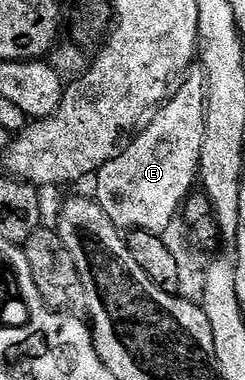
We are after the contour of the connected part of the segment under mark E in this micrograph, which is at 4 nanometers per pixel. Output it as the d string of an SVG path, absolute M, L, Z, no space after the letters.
M192 71L181 86L181 90L177 90L177 94L173 94L167 103L162 105L150 117L149 123L146 126L140 127L138 131L130 137L129 143L120 151L119 155L107 163L104 168L100 168L97 175L94 177L95 192L93 191L93 199L99 203L101 210L105 210L105 214L109 214L109 218L115 224L116 228L120 230L137 230L145 229L149 233L155 235L164 235L166 229L170 226L174 216L183 207L183 201L192 195L191 187L196 187L197 177L199 174L199 163L201 162L201 146L205 143L205 118L207 117L207 83L203 80L202 71Z

